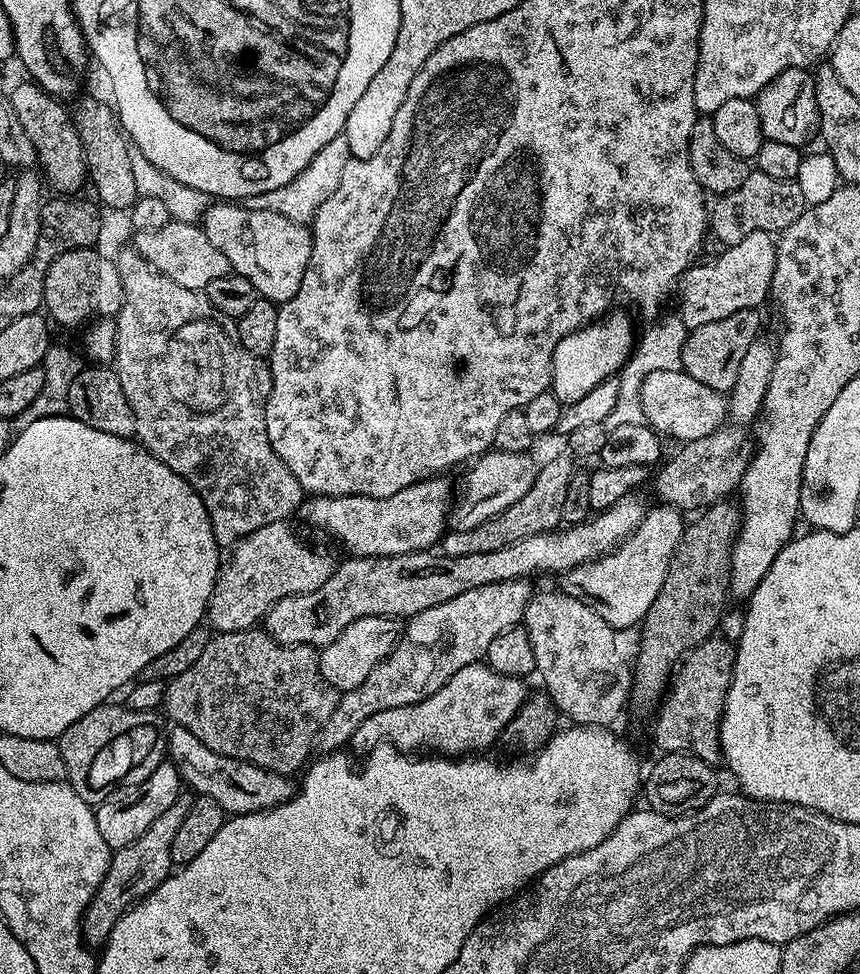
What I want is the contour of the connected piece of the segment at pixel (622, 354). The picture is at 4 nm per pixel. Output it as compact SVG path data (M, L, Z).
M624 310L609 311L603 318L566 334L552 355L550 390L565 406L578 402L578 398L586 398L586 394L590 394L598 382L611 380L619 373L631 356L637 339L637 329L632 329L632 320Z

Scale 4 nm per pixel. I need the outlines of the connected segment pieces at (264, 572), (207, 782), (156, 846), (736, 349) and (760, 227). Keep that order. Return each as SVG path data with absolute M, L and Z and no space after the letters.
M279 520L270 522L250 535L244 537L239 544L231 549L232 557L223 561L221 570L216 576L216 585L210 594L210 602L206 613L206 620L217 633L245 632L247 628L256 628L263 621L272 607L282 598L297 596L303 592L313 592L326 582L334 567L334 560L315 552L308 544L303 544L292 533L291 523Z
M176 726L171 729L166 740L167 759L178 770L181 781L193 788L196 796L214 798L226 814L241 816L251 812L261 812L274 806L282 806L296 795L297 785L289 777L277 772L267 772L250 762L226 758L226 754L214 754L210 746L202 746L190 730Z
M181 794L174 802L174 806L170 806L170 810L164 811L159 818L154 818L154 822L150 822L150 830L146 830L146 834L142 834L125 848L115 849L111 853L104 880L97 886L92 903L80 919L80 931L83 932L84 944L89 949L103 949L105 942L108 941L110 930L114 930L118 918L122 918L124 912L150 895L173 871L170 846L192 802L191 795Z
M755 308L738 310L738 314L730 314L730 318L718 318L718 322L706 322L706 326L691 329L686 346L682 346L680 368L690 374L690 378L702 382L702 386L710 386L715 392L731 392L734 378L738 378L738 365L746 350L750 350L750 342L761 335L760 314Z
M755 170L749 171L746 182L742 182L738 190L730 190L730 194L719 197L715 203L710 208L710 232L724 246L742 242L742 238L755 232L779 234L789 228L804 213L806 207L802 190L798 190L795 182L769 178Z

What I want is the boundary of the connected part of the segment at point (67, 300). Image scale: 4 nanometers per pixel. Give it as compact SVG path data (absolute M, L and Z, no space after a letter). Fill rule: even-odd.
M95 247L75 248L64 252L46 270L43 307L53 321L68 328L87 325L93 318L112 318L119 312L124 295L115 259L96 252Z

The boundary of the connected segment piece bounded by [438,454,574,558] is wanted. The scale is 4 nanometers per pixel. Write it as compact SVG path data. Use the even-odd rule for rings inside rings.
M563 455L541 463L534 478L534 486L530 486L530 490L526 490L526 494L518 498L514 506L506 506L502 514L474 526L474 530L445 531L438 545L439 551L454 558L462 558L466 554L490 554L490 550L502 550L502 546L510 546L522 538L559 529L562 524L562 504L566 502L566 486L570 486L574 471L573 457Z

